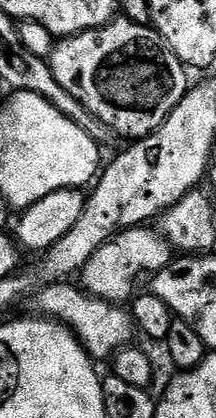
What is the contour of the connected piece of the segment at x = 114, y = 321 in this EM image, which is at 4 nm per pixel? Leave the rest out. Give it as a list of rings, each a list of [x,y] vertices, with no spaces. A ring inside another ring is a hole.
[[[57,283],[43,286],[34,297],[36,309],[40,312],[37,314],[59,321],[61,325],[67,325],[80,340],[89,357],[111,358],[112,354],[123,349],[133,340],[134,326],[131,312],[115,301],[104,301],[101,297],[92,297],[89,293],[85,293],[83,288],[73,285],[72,283]]]

